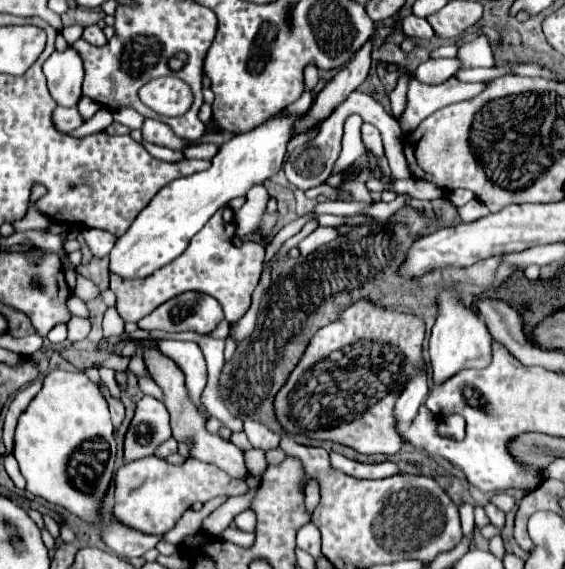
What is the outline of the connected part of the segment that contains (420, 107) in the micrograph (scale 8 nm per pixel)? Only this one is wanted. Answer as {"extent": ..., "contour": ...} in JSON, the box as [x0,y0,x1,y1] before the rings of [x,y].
{"extent":[398,75,484,133],"contour":[[[410,75],[406,109],[398,119],[402,125],[402,131],[404,133],[414,131],[420,125],[420,121],[424,121],[428,115],[432,115],[446,103],[468,99],[472,95],[478,95],[482,89],[484,89],[482,83],[465,83],[454,77],[439,85],[426,85],[426,83],[420,83],[414,75]]]}

